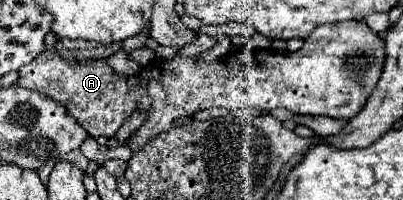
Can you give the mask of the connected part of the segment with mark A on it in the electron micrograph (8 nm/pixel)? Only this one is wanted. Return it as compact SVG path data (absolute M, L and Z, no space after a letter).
M339 21L327 23L317 27L305 41L303 47L295 53L277 53L271 49L233 49L225 57L217 61L203 61L199 57L181 57L175 55L173 59L161 59L159 63L153 61L151 65L143 67L135 77L137 81L131 85L129 79L121 73L115 73L107 61L103 59L89 59L89 61L67 61L59 55L57 49L45 47L39 57L19 69L19 87L33 89L43 93L55 101L59 101L69 115L91 135L91 137L113 137L115 131L135 113L147 113L147 121L129 137L131 153L137 153L149 139L155 135L165 133L165 129L175 127L175 121L181 117L189 117L197 111L211 109L211 107L225 107L231 111L255 107L261 111L271 111L275 107L285 107L299 115L327 115L327 117L353 117L365 105L367 97L373 93L385 65L385 41L379 33L367 27L365 21Z

